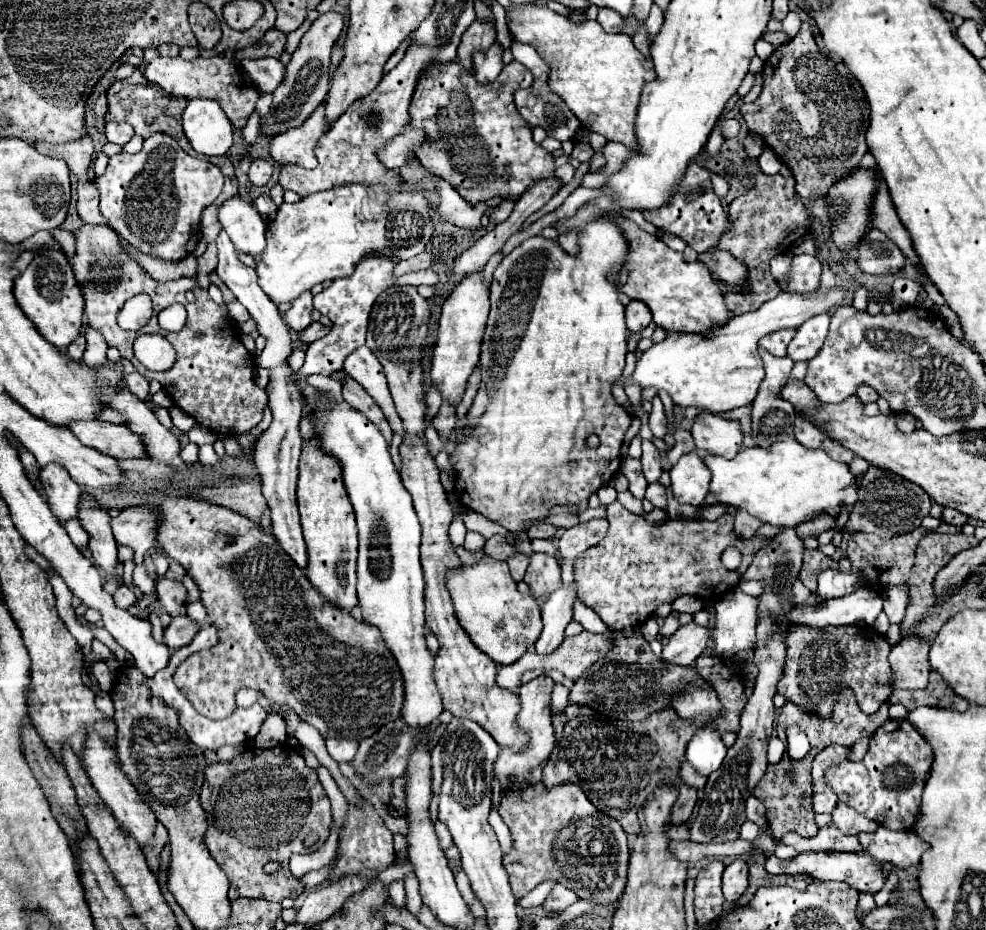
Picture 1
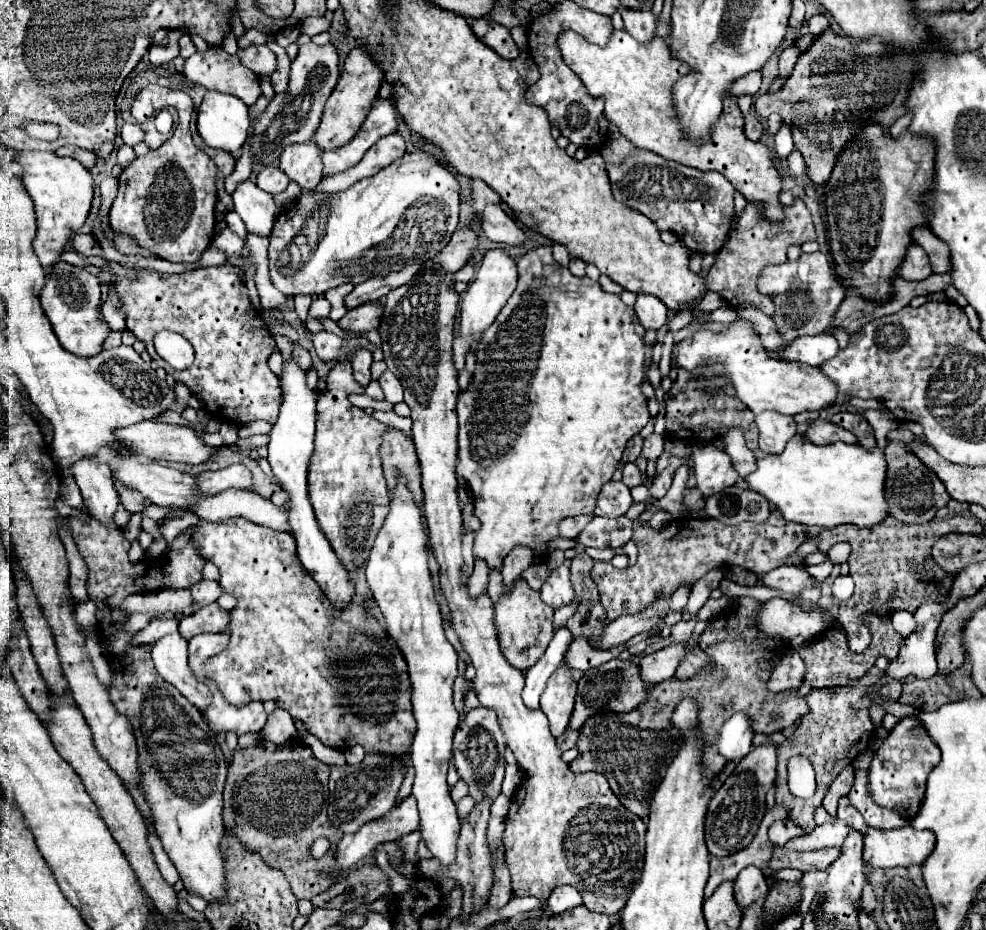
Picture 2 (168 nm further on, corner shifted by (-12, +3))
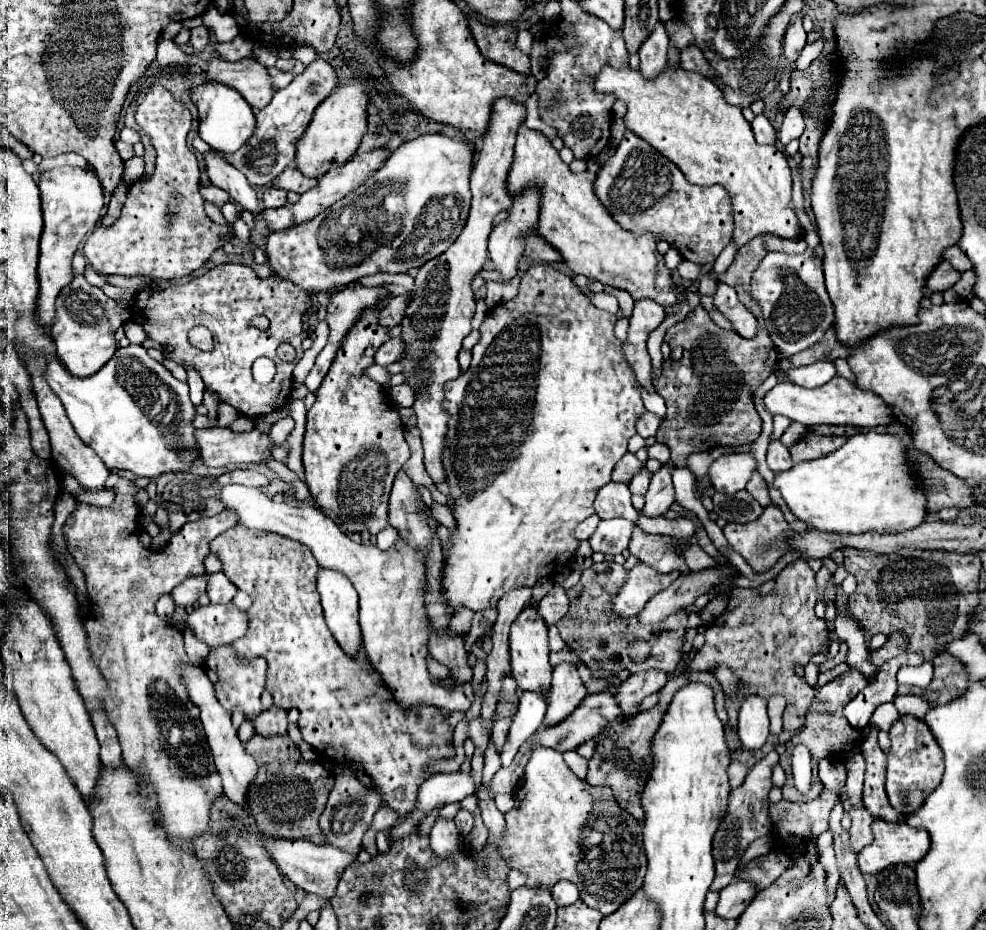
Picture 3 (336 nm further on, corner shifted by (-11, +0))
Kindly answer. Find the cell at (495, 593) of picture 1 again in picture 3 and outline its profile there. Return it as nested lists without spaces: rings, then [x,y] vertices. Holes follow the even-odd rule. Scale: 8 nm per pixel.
[[[527,606],[519,618],[511,624],[511,676],[517,682],[519,690],[531,692],[549,692],[551,690],[551,664],[549,664],[549,648],[547,648],[547,626],[537,612],[537,606]]]

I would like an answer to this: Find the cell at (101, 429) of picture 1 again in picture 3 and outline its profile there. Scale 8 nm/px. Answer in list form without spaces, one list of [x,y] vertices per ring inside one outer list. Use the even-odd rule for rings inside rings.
[[[209,428],[195,434],[201,462],[207,466],[227,466],[231,462],[269,462],[271,448],[275,448],[269,432],[233,432],[231,428]]]

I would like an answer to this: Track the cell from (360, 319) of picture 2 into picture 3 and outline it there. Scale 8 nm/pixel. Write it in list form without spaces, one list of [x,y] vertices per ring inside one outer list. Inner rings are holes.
[[[409,294],[405,296],[395,296],[395,298],[389,298],[389,302],[379,308],[381,312],[381,324],[387,326],[387,328],[393,328],[399,324],[399,320],[403,320],[403,312],[407,310],[407,300],[411,300]]]

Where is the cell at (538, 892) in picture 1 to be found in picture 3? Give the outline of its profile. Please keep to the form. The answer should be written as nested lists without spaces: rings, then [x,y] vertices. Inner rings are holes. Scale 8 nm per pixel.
[[[437,818],[429,836],[431,836],[431,850],[441,858],[449,858],[451,852],[461,848],[461,836],[455,828],[453,818]]]

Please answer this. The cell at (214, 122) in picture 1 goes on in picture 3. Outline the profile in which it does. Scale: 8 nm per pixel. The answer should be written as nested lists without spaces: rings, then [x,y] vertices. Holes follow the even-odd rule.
[[[205,82],[191,90],[191,102],[199,110],[199,136],[217,152],[239,150],[255,132],[255,114],[247,100],[235,90],[219,82]]]

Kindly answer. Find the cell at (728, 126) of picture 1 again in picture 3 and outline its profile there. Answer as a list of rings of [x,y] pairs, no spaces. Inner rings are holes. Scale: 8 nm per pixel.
[[[755,116],[751,126],[753,126],[753,132],[755,132],[755,140],[759,144],[775,144],[777,142],[777,132],[765,116]]]

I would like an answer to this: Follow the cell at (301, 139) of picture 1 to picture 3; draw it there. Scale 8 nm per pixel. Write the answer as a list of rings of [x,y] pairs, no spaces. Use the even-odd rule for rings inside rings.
[[[287,166],[285,170],[283,170],[283,174],[279,174],[273,182],[271,182],[271,186],[273,188],[281,188],[281,190],[291,190],[291,192],[297,192],[297,194],[303,194],[303,192],[307,192],[307,190],[311,190],[313,186],[317,184],[317,180],[315,178],[305,178],[297,168],[293,168],[293,166]]]

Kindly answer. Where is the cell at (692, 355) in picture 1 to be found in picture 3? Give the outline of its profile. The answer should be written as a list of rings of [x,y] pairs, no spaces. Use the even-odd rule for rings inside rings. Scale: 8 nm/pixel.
[[[835,376],[821,388],[803,388],[795,384],[777,384],[773,390],[765,394],[765,406],[771,414],[787,416],[789,420],[797,420],[805,426],[813,424],[835,424],[835,426],[855,426],[855,428],[875,428],[889,426],[895,418],[891,416],[891,408],[875,396],[875,392],[863,392],[855,382],[849,382],[841,376]]]

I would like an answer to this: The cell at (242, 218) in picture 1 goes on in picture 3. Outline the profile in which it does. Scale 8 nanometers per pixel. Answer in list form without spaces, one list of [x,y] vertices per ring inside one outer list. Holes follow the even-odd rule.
[[[207,152],[205,166],[207,166],[207,174],[213,186],[229,192],[229,196],[237,200],[237,204],[241,204],[243,210],[249,210],[253,214],[259,212],[259,200],[253,186],[237,168],[233,168],[225,160],[223,152]]]

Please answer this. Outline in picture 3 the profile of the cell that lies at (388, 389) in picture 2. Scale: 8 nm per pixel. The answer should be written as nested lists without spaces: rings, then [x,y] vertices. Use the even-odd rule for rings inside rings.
[[[401,384],[401,386],[391,386],[391,398],[397,406],[409,408],[415,402],[415,392],[411,390],[409,384]]]

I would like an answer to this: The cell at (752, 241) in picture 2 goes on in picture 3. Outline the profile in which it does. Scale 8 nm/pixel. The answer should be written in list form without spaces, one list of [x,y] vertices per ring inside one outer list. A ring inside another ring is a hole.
[[[761,236],[751,240],[749,244],[745,244],[737,254],[733,264],[729,266],[727,272],[723,272],[719,276],[719,282],[729,284],[731,288],[735,288],[741,304],[753,312],[753,316],[759,320],[759,332],[753,338],[743,338],[731,330],[719,328],[717,324],[713,324],[713,320],[709,318],[707,310],[703,306],[697,306],[681,324],[675,324],[671,328],[667,328],[663,342],[667,342],[671,346],[671,350],[675,346],[683,348],[683,358],[681,360],[673,360],[669,358],[667,362],[663,362],[663,370],[661,374],[653,380],[655,390],[665,398],[667,404],[667,414],[665,420],[661,422],[659,430],[657,430],[657,442],[661,444],[669,444],[671,448],[671,458],[673,464],[677,468],[687,466],[687,456],[695,454],[695,452],[705,452],[711,450],[715,446],[725,446],[725,444],[743,444],[743,442],[755,442],[761,434],[761,418],[753,406],[753,392],[755,388],[769,376],[775,372],[777,360],[779,360],[779,352],[775,350],[771,338],[767,336],[767,330],[763,326],[763,316],[759,306],[751,300],[749,290],[751,290],[751,272],[757,268],[757,264],[761,262],[761,258],[767,254],[767,250],[761,244]]]

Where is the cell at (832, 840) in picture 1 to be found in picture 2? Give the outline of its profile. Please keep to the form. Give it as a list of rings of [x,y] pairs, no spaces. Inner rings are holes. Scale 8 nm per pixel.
[[[844,797],[842,801],[840,801],[840,805],[838,805],[838,819],[840,821],[844,821],[850,829],[856,829],[858,833],[866,833],[866,829],[868,829],[868,825],[864,823],[864,819],[862,819],[862,815],[852,807],[852,805],[848,805],[848,799]]]

